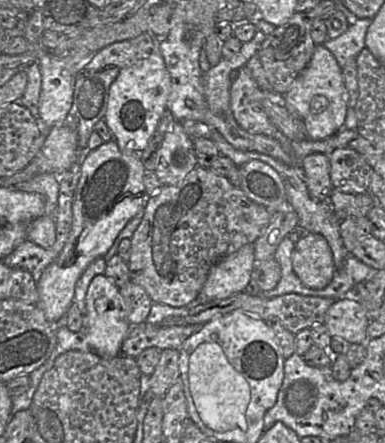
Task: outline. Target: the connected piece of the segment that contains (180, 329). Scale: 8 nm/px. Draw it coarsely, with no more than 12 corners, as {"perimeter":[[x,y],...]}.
{"perimeter":[[133,325],[121,355],[179,350],[201,325]]}

